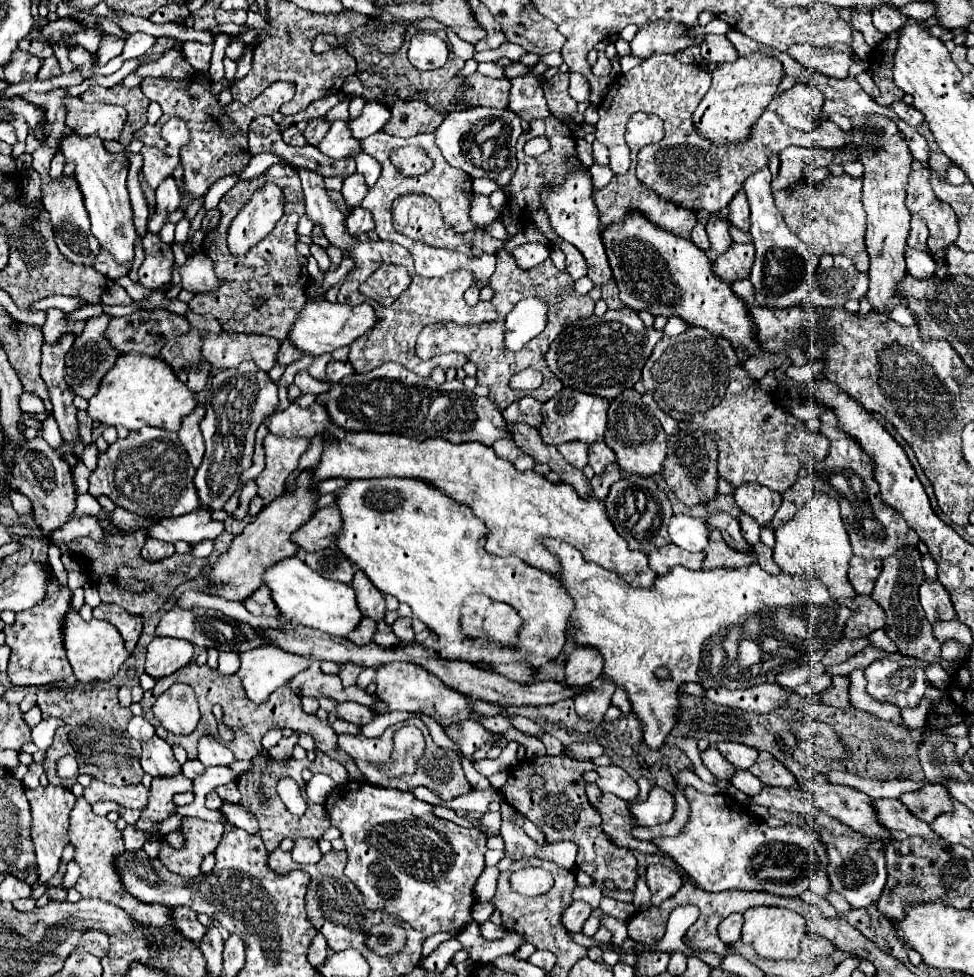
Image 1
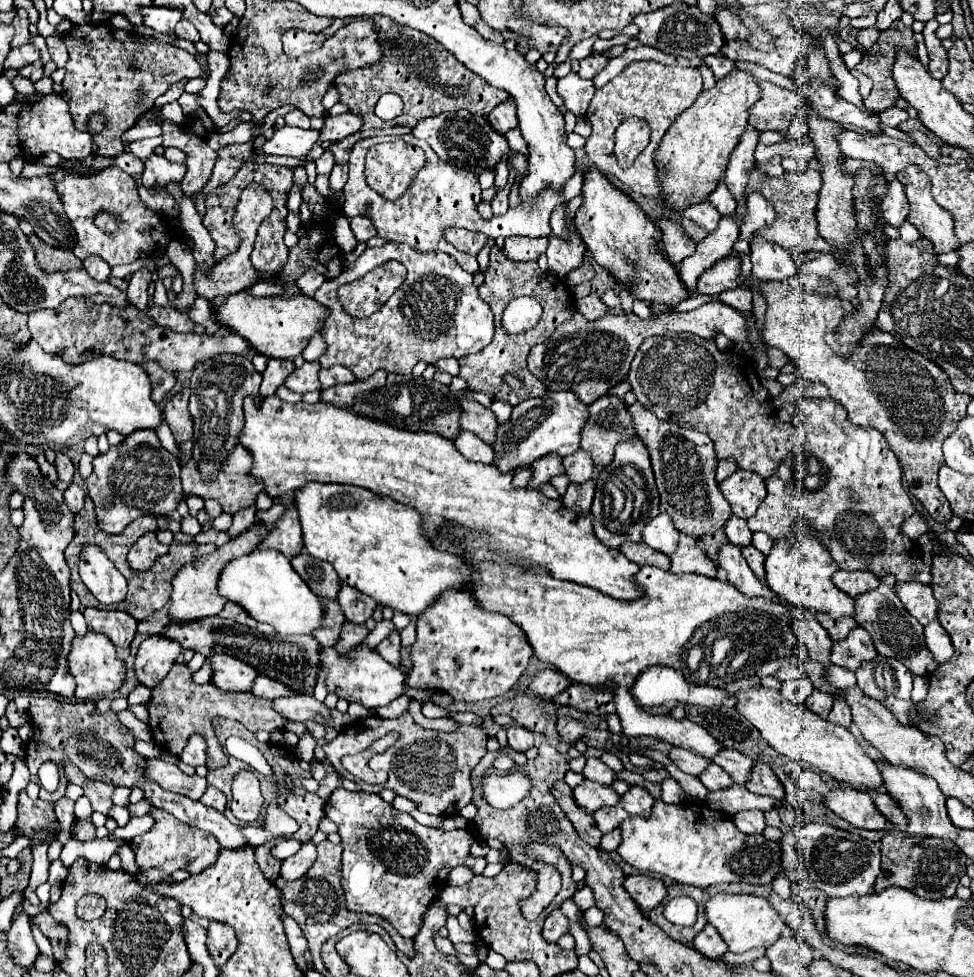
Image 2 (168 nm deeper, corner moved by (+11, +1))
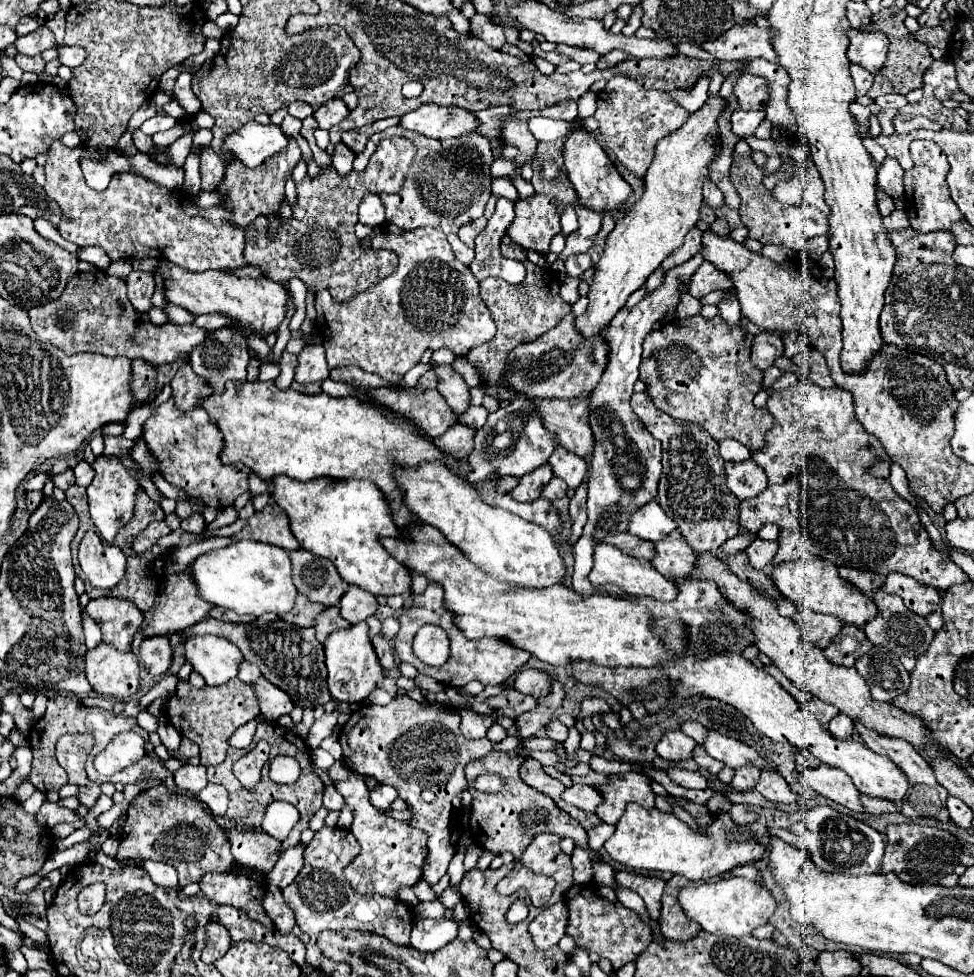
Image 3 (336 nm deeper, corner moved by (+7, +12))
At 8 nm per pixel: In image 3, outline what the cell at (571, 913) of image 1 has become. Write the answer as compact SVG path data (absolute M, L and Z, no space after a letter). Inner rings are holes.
M556 902L554 906L546 908L538 918L530 924L530 934L540 950L548 950L550 946L558 944L560 938L566 934L568 928L568 908L564 902Z

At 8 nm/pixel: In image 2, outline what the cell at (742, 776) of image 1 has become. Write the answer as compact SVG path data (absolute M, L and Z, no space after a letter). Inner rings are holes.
M710 763L704 773L700 775L700 781L704 783L704 787L708 787L710 791L720 791L724 787L730 787L732 781L728 779L728 775L716 765L716 763Z

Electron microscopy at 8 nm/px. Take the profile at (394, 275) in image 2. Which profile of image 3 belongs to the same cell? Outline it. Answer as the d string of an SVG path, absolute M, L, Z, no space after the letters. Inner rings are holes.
M394 136L394 138L384 138L380 140L376 152L368 162L368 168L364 172L350 172L348 176L338 176L336 170L324 170L320 172L314 180L306 178L306 188L298 188L298 204L294 206L294 218L290 224L282 222L280 230L274 240L266 238L266 226L268 220L264 216L258 216L248 228L246 228L246 248L244 248L244 258L248 266L260 268L264 278L270 278L274 282L288 282L290 278L300 278L306 282L306 286L314 286L316 290L328 288L336 304L344 304L352 298L356 298L360 292L366 292L376 280L382 280L384 276L390 276L398 268L398 256L388 250L362 250L358 238L354 236L354 226L358 222L358 204L362 198L374 190L386 190L388 194L400 192L406 180L406 172L410 164L414 162L416 156L416 146L412 140Z

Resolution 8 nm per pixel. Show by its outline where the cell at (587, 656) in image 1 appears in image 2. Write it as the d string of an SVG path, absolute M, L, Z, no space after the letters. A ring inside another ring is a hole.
M544 669L540 673L536 673L536 677L532 679L532 683L528 685L528 689L544 699L550 699L558 693L562 693L566 687L570 685L568 679L564 679L564 675L560 675L560 671L552 671L552 669Z

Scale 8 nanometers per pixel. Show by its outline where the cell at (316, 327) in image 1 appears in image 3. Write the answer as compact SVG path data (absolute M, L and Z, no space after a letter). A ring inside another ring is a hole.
M166 260L158 262L158 268L164 276L164 288L166 288L166 300L170 300L176 306L182 306L190 310L194 316L200 314L224 314L232 318L236 324L256 332L256 334L276 334L280 324L286 318L288 302L292 300L292 294L286 284L272 282L268 278L238 278L224 274L220 270L206 270L206 272L188 272L176 264L170 264Z

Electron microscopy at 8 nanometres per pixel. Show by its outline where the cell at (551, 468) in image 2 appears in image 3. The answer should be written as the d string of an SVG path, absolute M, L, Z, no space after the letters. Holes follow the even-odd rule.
M542 464L540 468L534 468L532 472L528 472L528 476L520 478L520 484L512 490L512 496L516 500L536 500L544 488L544 484L548 484L552 478L552 468L548 468L548 464Z

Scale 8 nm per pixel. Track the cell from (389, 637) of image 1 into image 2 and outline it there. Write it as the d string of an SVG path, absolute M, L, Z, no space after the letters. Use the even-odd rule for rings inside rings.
M344 623L342 631L340 631L340 639L334 643L334 649L344 655L344 651L348 651L348 647L356 645L356 643L362 643L366 637L368 637L368 629L366 625L354 625L354 623Z

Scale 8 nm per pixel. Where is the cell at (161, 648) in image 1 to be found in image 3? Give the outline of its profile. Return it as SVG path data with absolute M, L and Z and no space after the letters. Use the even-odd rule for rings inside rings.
M152 636L152 640L142 640L140 660L150 674L154 676L166 674L172 662L172 650L170 650L168 636Z

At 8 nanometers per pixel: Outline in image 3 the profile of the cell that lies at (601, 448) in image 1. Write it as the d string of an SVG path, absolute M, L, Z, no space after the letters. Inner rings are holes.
M558 448L550 458L548 464L554 470L554 476L562 478L570 488L576 488L586 472L588 472L588 464L582 456L572 456L572 452L564 452L564 448Z

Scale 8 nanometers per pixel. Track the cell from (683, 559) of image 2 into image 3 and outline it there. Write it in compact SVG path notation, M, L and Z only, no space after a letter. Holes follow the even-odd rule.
M674 530L664 540L656 542L656 556L652 564L668 580L690 576L696 570L696 552L680 536L680 530Z

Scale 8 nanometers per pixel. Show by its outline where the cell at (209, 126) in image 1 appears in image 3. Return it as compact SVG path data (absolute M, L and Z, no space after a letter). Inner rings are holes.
M204 146L202 156L200 156L202 190L214 190L224 176L224 168L226 168L226 164L218 158L218 154L210 146Z

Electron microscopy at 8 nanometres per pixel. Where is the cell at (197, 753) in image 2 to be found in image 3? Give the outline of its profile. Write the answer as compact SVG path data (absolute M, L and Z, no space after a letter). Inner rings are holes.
M182 738L182 744L180 744L180 750L178 750L178 758L192 758L192 756L198 756L198 752L200 752L200 748L198 748L198 744L194 744L192 740L188 740L188 738Z

